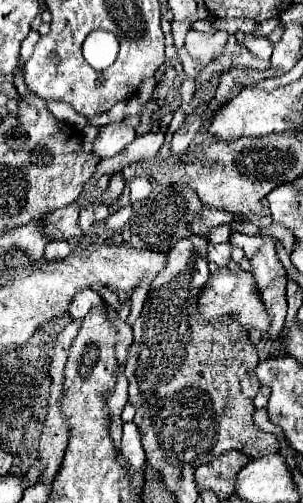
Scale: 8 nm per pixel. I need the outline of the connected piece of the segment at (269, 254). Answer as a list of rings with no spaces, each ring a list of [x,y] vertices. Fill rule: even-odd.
[[[273,240],[265,242],[249,262],[251,262],[251,268],[253,268],[251,272],[253,272],[255,280],[257,280],[259,290],[269,286],[275,280],[275,276],[283,270],[283,266],[281,266],[281,262],[277,258],[277,252],[275,252]]]

